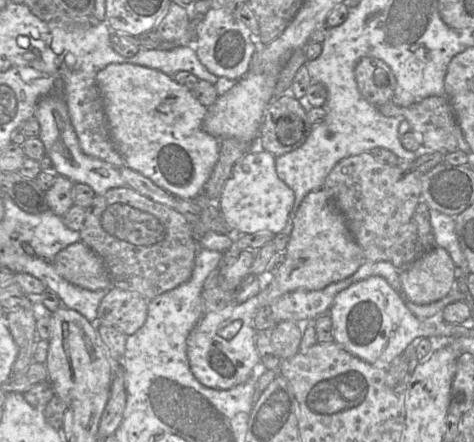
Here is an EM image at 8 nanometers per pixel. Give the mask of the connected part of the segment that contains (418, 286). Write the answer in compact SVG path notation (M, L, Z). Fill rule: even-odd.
M434 247L407 267L400 269L405 297L417 305L445 298L456 281L456 267L447 251Z

